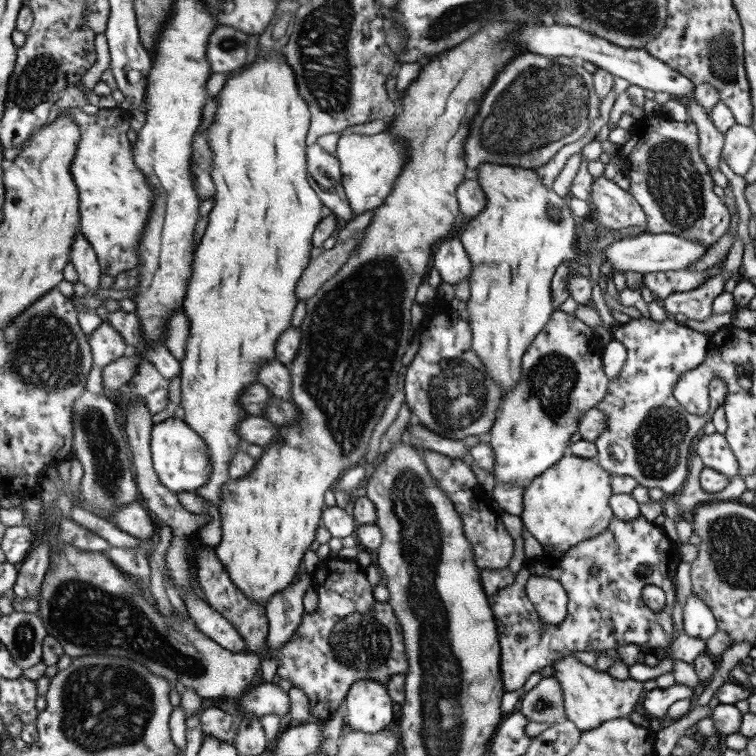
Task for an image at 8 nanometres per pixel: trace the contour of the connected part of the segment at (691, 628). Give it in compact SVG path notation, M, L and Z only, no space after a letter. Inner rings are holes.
M695 594L688 597L683 608L686 635L711 642L718 630L713 612Z

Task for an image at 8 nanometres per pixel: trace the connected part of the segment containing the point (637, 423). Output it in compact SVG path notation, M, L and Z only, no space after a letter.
M640 317L627 323L622 323L613 333L613 340L622 342L628 358L620 370L620 376L616 380L610 380L610 392L604 396L604 400L598 403L597 410L602 411L608 417L606 432L600 434L595 440L597 446L596 461L606 469L606 472L618 476L632 477L638 485L645 488L660 488L664 493L676 494L684 488L689 474L689 456L692 440L707 422L711 421L712 414L723 406L728 396L728 385L714 377L709 383L710 403L706 414L696 416L686 412L683 406L674 398L674 386L678 380L689 370L697 368L706 358L709 339L705 333L700 333L688 325L678 321L665 319L656 321L651 317Z

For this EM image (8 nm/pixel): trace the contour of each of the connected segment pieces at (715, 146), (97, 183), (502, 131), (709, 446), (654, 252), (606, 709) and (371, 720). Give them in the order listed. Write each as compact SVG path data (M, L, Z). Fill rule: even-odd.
M689 94L683 102L687 107L689 120L694 121L697 126L700 157L702 157L709 170L719 168L718 162L720 162L724 146L723 133L714 126L709 113L695 101L693 94Z
M119 106L103 108L92 115L80 108L63 108L61 116L72 115L81 124L83 139L78 149L77 160L73 164L73 173L81 190L82 228L88 240L99 254L105 274L114 277L122 272L142 265L141 244L145 240L148 222L152 218L152 210L157 206L157 192L149 176L142 170L134 158L132 146L128 144L128 134L132 128L132 114L122 112Z
M526 53L515 58L490 89L483 102L481 114L473 122L473 132L466 145L470 173L475 173L486 163L535 169L552 162L562 147L578 142L590 130L592 120L601 116L601 98L597 95L595 85L593 74L584 67L579 67L579 61L567 56L560 56L555 60L544 57L543 54Z
M716 432L710 436L704 435L695 448L705 467L717 470L729 478L739 474L737 458L725 439L725 434Z
M644 231L638 236L623 238L607 244L603 248L603 255L605 260L610 262L614 272L629 270L630 272L648 274L649 272L685 269L688 264L692 264L704 256L707 250L708 248L705 248L703 244L695 240L680 238L676 234L654 234Z
M574 655L562 657L553 664L554 676L561 682L566 718L581 731L587 731L617 718L641 719L640 702L646 691L643 682L630 678L619 681L595 666L586 666Z
M360 680L350 691L348 723L356 731L376 734L386 730L396 718L393 695L377 680Z

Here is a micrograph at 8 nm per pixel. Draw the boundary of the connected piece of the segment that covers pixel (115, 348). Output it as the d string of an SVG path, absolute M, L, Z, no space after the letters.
M108 320L91 334L91 346L96 363L103 368L132 353L125 336Z

